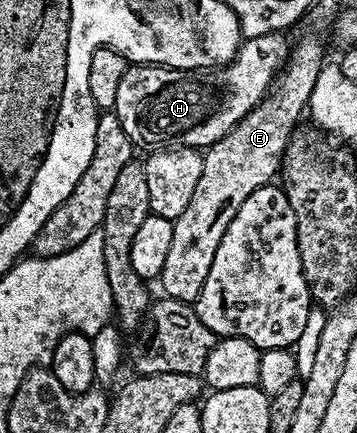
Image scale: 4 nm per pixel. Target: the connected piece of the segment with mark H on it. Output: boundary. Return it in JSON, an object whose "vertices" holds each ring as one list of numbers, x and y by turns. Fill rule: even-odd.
{"vertices":[[271,32,265,36,259,36,253,40,245,39,241,43,240,48,236,51,236,59,215,69,214,76,216,76,216,88,204,88,204,84,200,80,195,80,195,75,189,74,187,71,178,68,166,68,159,64,136,64,130,66,126,70,126,74,122,74,122,82,118,82,118,98,116,99,116,107,114,109,116,117,120,119,122,130,126,130,126,134,137,145,140,144,156,144,152,146,179,146,182,148,195,148,197,150,207,150,212,147,214,142,218,142,224,135,232,129,247,112,258,106,260,99,268,93,269,88,272,87,281,67,282,62,287,60,290,51,289,41,284,41,285,37,278,32]]}

